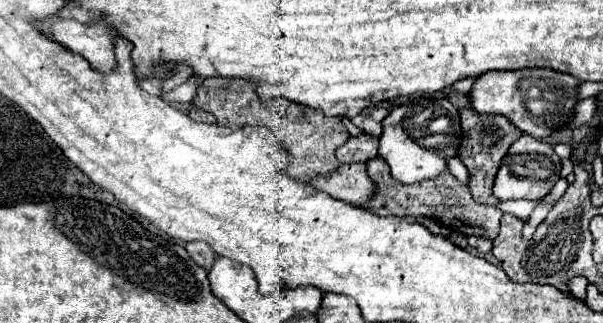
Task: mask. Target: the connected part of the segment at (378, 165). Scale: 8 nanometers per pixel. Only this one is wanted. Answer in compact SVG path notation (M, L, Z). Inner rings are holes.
M374 157L368 161L368 175L376 181L378 185L378 197L372 199L368 205L364 205L368 211L376 215L398 215L398 217L416 217L416 215L426 215L426 217L436 217L436 221L448 225L450 229L456 229L464 235L478 235L484 239L494 239L500 229L500 217L502 211L498 207L488 207L480 205L472 199L468 187L460 185L448 171L440 173L436 179L428 179L422 183L414 185L400 185L398 181L392 181L392 175L388 173L388 165L380 161L380 157Z

